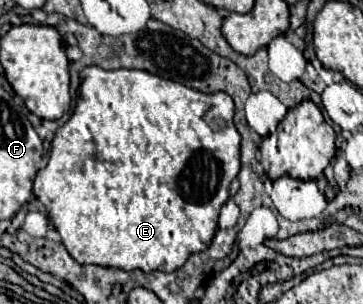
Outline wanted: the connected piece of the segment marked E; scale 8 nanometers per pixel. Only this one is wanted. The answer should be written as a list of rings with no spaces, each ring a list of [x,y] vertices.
[[[87,66],[81,70],[81,90],[75,104],[73,116],[55,132],[53,148],[49,162],[43,170],[37,172],[33,194],[37,200],[45,206],[49,218],[53,220],[57,232],[63,238],[63,244],[67,252],[79,262],[79,264],[97,264],[97,266],[113,266],[121,270],[143,270],[143,272],[175,272],[181,268],[187,258],[195,252],[207,250],[207,246],[213,240],[213,234],[217,230],[217,216],[221,206],[229,200],[229,186],[237,178],[241,170],[241,158],[239,158],[239,132],[233,124],[233,100],[225,92],[205,94],[193,88],[187,88],[179,82],[171,82],[167,78],[149,74],[145,70],[103,70],[99,66]]]

